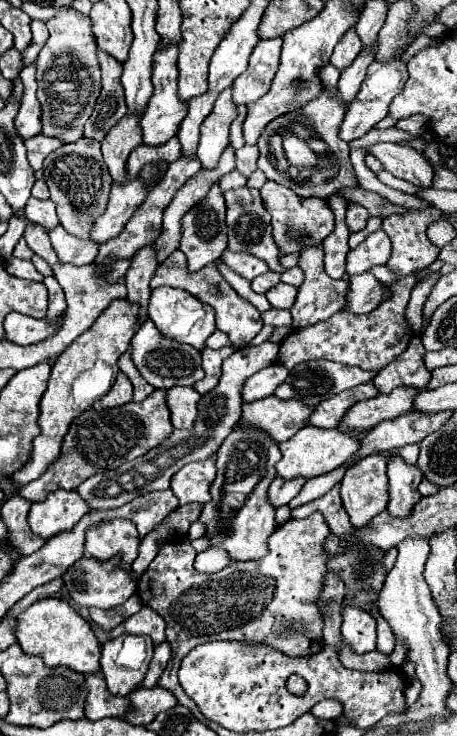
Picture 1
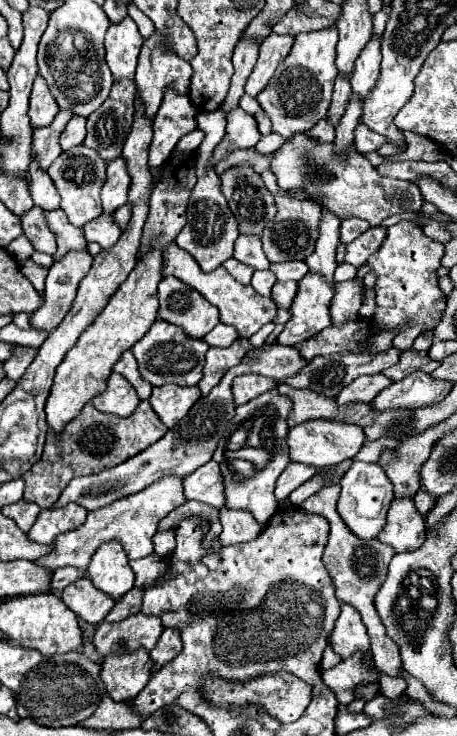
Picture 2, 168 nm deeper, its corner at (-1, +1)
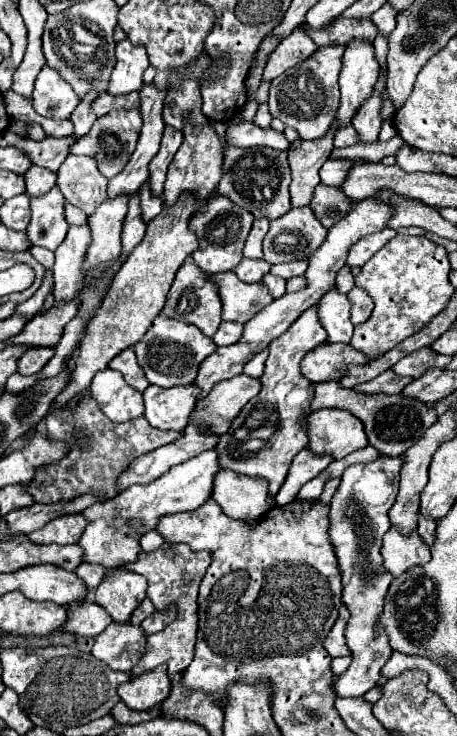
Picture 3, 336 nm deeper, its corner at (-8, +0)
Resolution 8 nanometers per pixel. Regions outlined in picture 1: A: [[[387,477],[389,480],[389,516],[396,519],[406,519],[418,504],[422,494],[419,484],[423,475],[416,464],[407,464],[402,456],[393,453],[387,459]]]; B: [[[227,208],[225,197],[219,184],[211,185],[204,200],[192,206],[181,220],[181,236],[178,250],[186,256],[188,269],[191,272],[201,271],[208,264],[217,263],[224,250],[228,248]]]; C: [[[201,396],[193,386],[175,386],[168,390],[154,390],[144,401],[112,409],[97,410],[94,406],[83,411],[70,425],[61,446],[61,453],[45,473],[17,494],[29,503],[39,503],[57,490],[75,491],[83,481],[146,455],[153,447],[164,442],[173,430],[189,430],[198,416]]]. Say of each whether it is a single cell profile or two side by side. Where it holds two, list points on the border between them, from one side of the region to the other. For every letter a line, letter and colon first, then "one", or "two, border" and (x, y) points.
A: one
B: one
C: two, border (165, 390), (164, 398), (169, 413), (169, 421), (174, 428)

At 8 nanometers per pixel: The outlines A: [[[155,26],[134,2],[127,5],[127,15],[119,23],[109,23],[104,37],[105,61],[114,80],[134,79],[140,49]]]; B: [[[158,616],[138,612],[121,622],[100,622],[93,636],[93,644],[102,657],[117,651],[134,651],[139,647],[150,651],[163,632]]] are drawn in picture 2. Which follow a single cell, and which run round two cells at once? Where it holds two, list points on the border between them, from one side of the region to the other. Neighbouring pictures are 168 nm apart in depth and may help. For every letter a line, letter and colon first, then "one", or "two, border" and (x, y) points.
A: two, border (127, 14), (136, 24), (144, 40)
B: one

